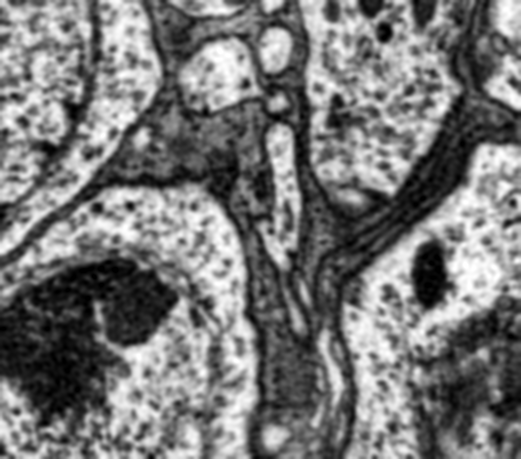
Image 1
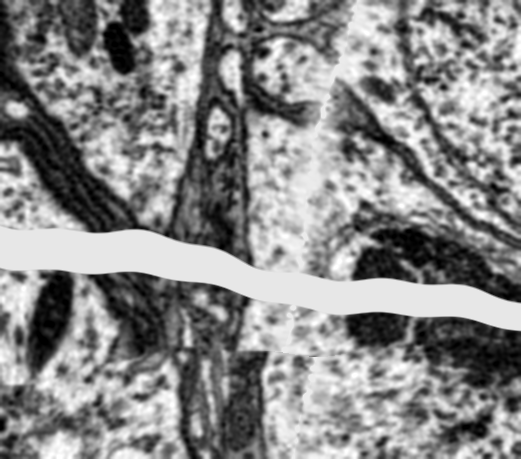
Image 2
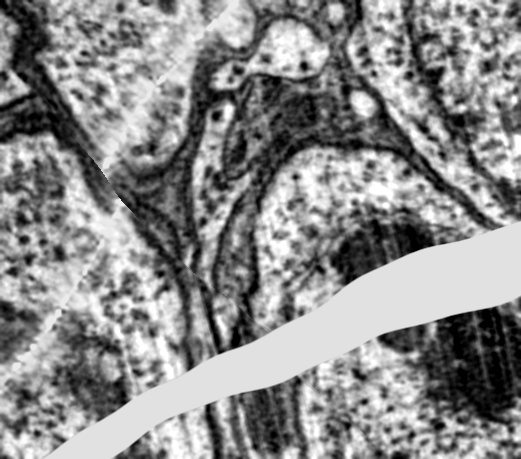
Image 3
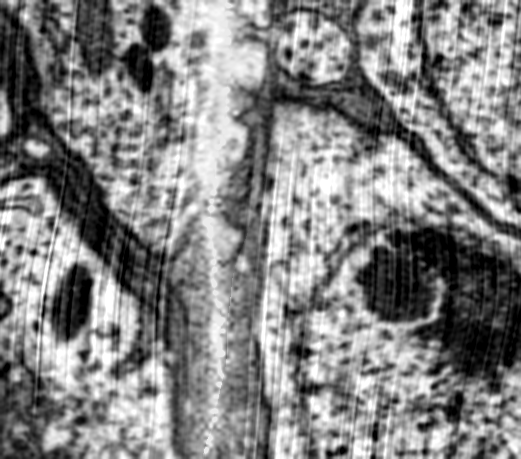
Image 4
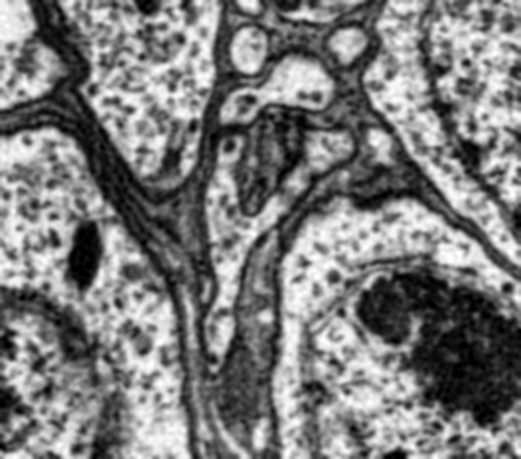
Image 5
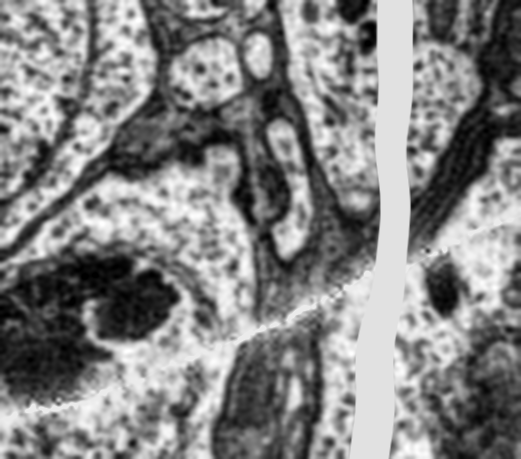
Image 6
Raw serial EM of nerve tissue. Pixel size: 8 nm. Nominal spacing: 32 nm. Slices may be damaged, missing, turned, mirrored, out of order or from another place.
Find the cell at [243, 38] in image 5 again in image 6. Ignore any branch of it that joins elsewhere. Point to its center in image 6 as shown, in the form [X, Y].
[257, 49]

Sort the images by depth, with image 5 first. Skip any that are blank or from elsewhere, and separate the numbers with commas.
5, 3, 1, 6, 4, 2

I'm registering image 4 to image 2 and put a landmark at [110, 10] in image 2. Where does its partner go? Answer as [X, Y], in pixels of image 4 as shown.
[131, 32]

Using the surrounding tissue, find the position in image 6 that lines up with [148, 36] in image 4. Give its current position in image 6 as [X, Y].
[359, 11]

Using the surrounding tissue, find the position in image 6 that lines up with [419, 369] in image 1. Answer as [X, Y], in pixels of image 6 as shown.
[433, 377]

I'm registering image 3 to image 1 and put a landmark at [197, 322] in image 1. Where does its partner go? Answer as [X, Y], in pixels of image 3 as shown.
[305, 283]

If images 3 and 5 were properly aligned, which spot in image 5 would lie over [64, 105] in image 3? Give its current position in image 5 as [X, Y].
[94, 128]

